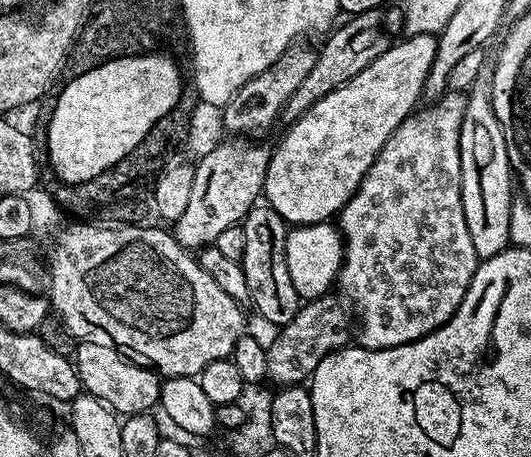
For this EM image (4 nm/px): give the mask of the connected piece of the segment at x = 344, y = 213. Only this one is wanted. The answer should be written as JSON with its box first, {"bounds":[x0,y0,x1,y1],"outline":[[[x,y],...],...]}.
{"bounds":[338,90,478,350],"outline":[[[449,90],[439,100],[424,106],[428,108],[421,107],[402,121],[398,130],[394,130],[394,134],[390,134],[386,146],[380,147],[378,158],[372,159],[370,170],[364,173],[362,182],[356,185],[356,193],[343,201],[342,207],[339,209],[338,231],[344,237],[344,261],[338,277],[338,292],[354,313],[354,340],[359,347],[384,350],[390,346],[402,346],[406,342],[414,342],[418,338],[438,330],[454,314],[454,310],[458,310],[458,306],[470,286],[472,276],[476,272],[478,257],[474,250],[474,242],[470,242],[470,229],[466,227],[466,214],[462,214],[462,194],[460,193],[460,183],[462,182],[460,131],[462,130],[462,114],[466,112],[467,101],[465,93]]]}

